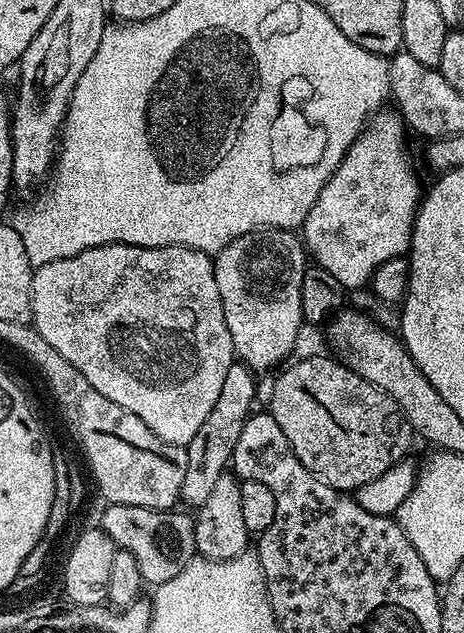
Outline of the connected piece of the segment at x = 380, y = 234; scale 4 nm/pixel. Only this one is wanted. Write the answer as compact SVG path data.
M381 112L348 148L347 155L334 175L330 175L322 191L318 191L318 199L314 199L314 207L310 207L310 215L306 215L302 226L302 240L307 256L311 260L313 257L316 260L313 262L319 268L330 271L330 275L342 283L345 291L360 289L363 285L365 288L371 282L374 271L378 271L386 259L405 256L412 243L412 228L422 200L420 177L408 154L404 118L399 112L388 112Z

